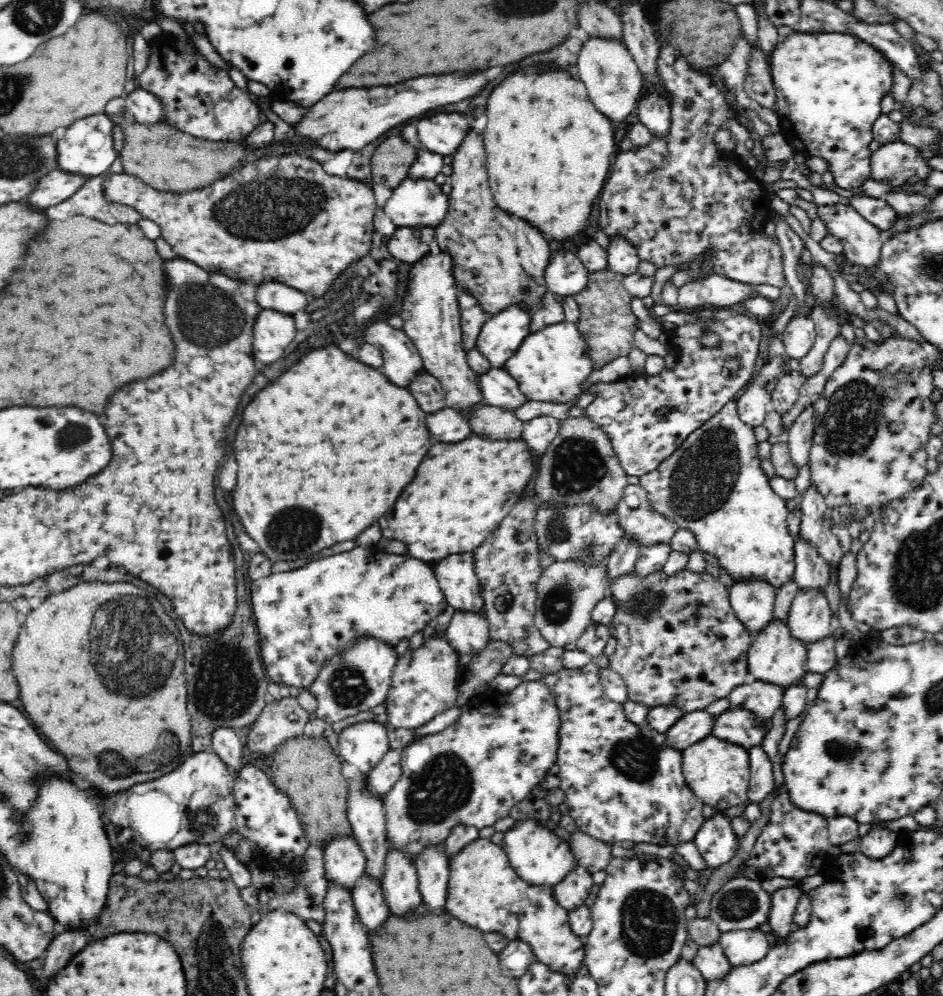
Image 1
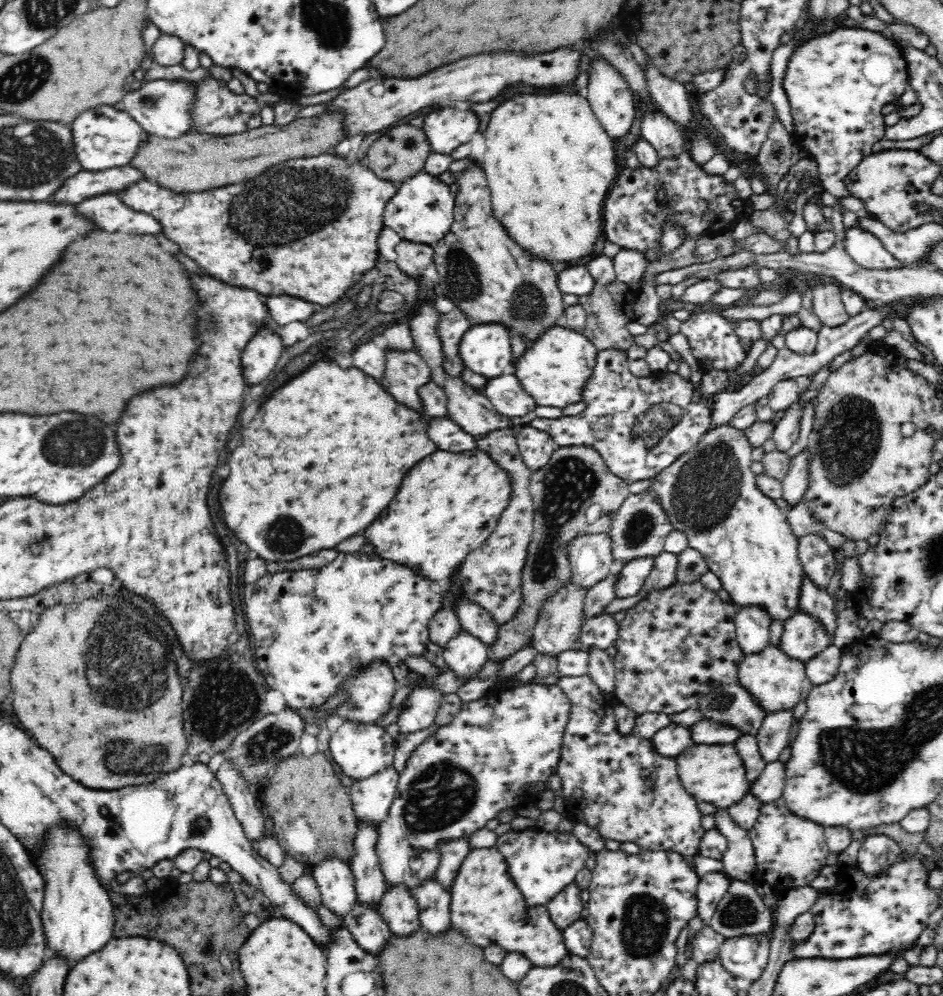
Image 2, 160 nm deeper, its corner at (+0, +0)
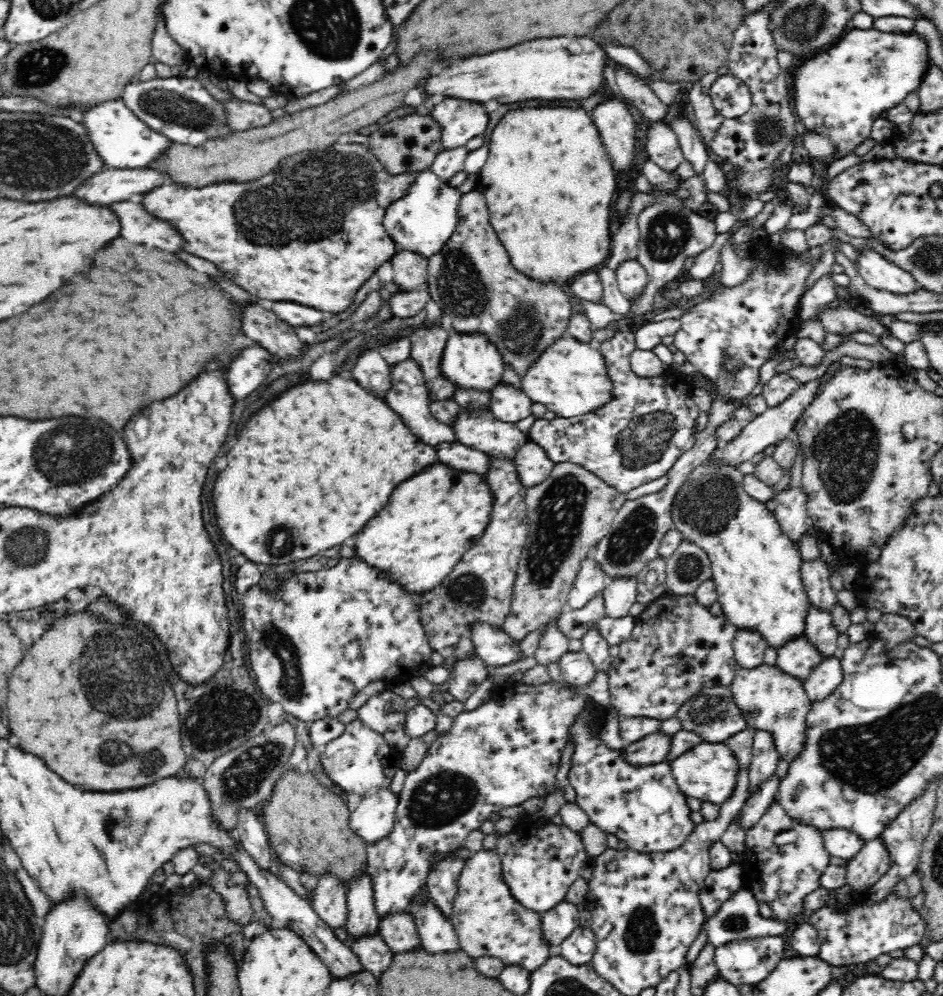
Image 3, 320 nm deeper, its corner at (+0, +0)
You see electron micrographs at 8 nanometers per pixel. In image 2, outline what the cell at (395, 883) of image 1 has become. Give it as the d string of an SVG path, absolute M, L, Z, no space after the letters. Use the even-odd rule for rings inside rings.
M389 887L382 895L378 913L396 938L408 938L420 929L418 905L406 887Z

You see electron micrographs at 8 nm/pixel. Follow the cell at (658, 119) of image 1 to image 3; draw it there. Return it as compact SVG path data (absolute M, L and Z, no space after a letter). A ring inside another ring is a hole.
M667 121L651 123L647 131L646 150L649 160L656 163L662 170L674 173L685 161L678 137Z

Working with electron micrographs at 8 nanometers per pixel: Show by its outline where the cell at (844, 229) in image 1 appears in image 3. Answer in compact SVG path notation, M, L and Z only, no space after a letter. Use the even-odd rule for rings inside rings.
M872 250L859 254L857 271L864 282L874 289L896 295L907 295L918 290L917 282L909 272Z

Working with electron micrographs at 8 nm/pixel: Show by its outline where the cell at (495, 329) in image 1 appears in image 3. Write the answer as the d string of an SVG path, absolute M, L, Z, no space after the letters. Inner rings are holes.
M456 333L447 339L444 350L442 350L442 358L440 358L440 373L452 382L454 390L472 389L490 392L492 387L500 383L504 367L503 358L500 357L494 343L490 343L488 338L480 333L473 335Z

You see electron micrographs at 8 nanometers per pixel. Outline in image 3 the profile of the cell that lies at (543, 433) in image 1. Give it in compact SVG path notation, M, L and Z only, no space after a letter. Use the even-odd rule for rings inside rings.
M530 440L519 449L513 462L520 483L524 488L532 488L544 482L555 465L548 459L546 452Z

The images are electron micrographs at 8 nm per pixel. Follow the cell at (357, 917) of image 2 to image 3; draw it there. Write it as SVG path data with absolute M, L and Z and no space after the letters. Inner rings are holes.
M379 934L362 938L362 940L349 945L353 953L358 956L363 968L372 973L378 980L389 969L393 961L390 947L384 943Z

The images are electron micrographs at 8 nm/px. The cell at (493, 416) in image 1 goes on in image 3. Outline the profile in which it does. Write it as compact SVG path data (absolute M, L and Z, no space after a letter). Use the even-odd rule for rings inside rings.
M491 460L487 472L492 512L484 534L462 554L452 572L432 590L420 596L420 622L429 645L444 658L448 671L464 659L476 658L471 630L476 623L501 627L510 614L519 557L529 533L526 489L518 479L513 460Z

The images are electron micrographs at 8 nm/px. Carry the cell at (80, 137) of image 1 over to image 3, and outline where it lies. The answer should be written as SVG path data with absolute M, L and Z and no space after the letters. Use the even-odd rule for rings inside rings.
M121 98L98 103L83 115L83 125L86 126L99 157L106 162L106 168L146 168L150 166L150 162L158 160L172 144L167 136L152 130L143 120L140 120Z

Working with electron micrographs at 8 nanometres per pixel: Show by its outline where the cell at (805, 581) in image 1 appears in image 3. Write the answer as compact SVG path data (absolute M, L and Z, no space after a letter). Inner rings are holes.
M811 606L806 617L804 635L820 651L823 659L835 656L839 634L830 613Z

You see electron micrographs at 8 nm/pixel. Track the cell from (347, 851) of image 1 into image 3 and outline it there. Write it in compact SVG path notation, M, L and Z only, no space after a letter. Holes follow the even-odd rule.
M326 874L319 878L317 887L313 891L310 905L332 930L345 926L348 914L346 906L348 889L348 886L340 883L338 877Z

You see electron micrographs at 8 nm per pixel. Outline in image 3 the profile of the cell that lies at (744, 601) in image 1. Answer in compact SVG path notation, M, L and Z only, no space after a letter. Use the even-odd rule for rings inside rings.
M737 630L733 649L738 668L752 670L763 665L767 644L758 631Z

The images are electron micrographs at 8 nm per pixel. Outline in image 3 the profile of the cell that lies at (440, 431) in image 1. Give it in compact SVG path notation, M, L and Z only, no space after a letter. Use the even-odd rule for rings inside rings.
M460 441L439 444L437 449L437 462L442 465L446 465L454 471L476 473L482 479L487 478L492 459L486 454L468 448Z

